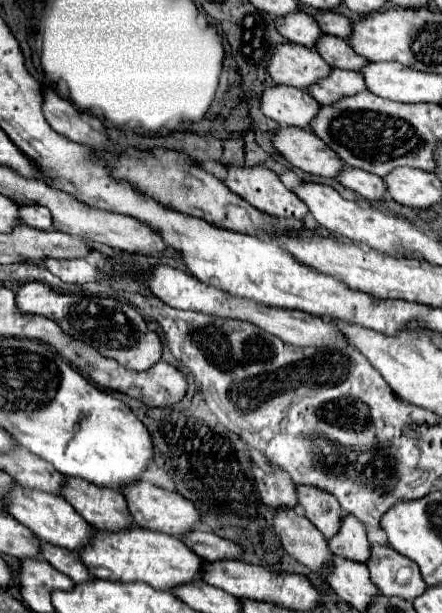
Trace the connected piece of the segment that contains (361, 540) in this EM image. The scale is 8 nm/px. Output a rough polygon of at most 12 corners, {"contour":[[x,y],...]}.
{"contour":[[347,517],[333,541],[333,555],[367,563],[365,525]]}

